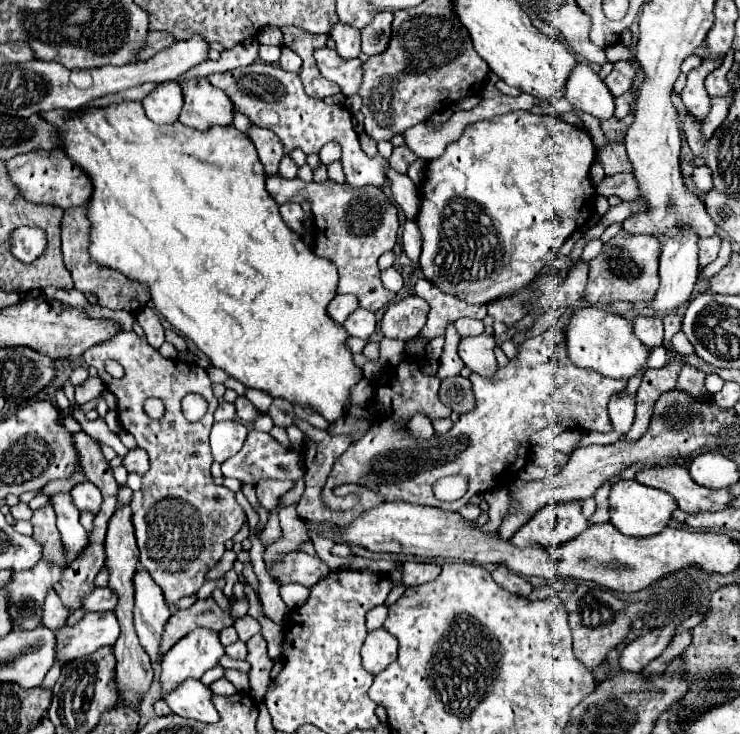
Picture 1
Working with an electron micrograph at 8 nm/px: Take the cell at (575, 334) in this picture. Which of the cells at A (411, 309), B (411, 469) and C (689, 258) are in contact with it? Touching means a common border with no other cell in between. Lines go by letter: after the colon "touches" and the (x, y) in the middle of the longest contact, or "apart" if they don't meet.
A: apart
B: touches (586, 367)
C: apart

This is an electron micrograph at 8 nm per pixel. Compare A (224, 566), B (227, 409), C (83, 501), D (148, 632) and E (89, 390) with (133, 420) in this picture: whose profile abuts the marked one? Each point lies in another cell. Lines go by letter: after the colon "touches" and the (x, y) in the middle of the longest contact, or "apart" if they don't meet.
A: touches (214, 566)
B: touches (214, 412)
C: apart
D: touches (157, 584)
E: touches (101, 380)

